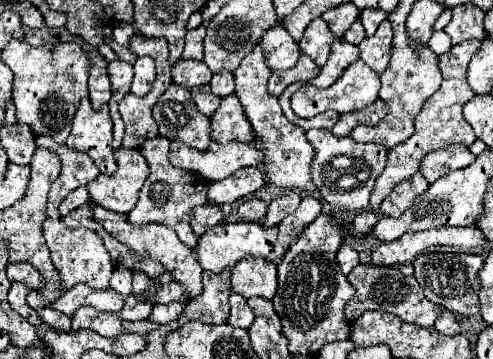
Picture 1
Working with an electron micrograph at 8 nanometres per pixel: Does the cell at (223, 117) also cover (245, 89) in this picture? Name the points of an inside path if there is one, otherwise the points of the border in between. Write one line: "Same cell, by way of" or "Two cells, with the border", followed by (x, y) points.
Two cells, with the border (235, 93), (242, 103), (250, 124), (252, 124), (255, 141)

